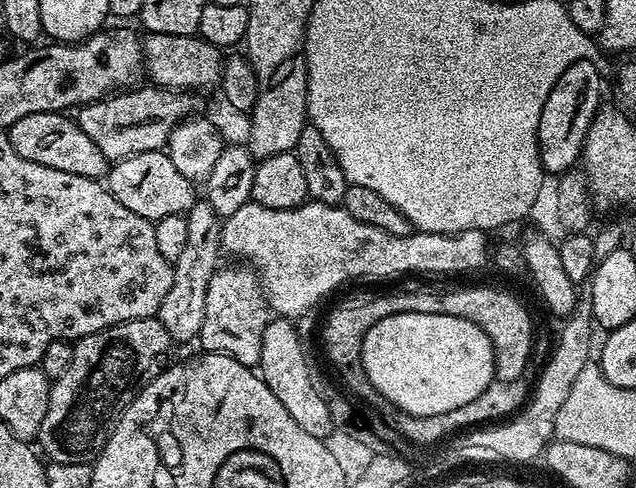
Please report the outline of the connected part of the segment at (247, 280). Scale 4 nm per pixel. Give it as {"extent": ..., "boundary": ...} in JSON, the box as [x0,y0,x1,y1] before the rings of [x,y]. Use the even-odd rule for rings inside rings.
{"extent":[198,263,270,367],"boundary":[[[244,263],[228,264],[232,265],[217,268],[206,287],[206,315],[202,315],[198,345],[205,353],[230,355],[238,363],[256,367],[262,355],[262,331],[270,320],[268,299],[255,269]]]}

